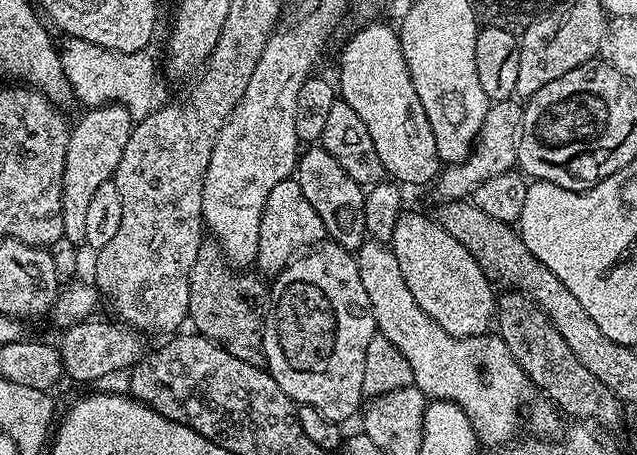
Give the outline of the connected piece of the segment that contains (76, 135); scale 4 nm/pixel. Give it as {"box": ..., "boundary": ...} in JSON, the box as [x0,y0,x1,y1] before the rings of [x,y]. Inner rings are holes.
{"box":[62,106,132,247],"boundary":[[[95,106],[87,109],[85,113],[87,114],[78,123],[73,123],[62,173],[62,237],[76,247],[81,247],[86,241],[84,219],[88,217],[88,204],[92,201],[96,188],[113,179],[120,164],[120,156],[124,156],[124,144],[128,144],[132,129],[130,114],[122,106]]]}

